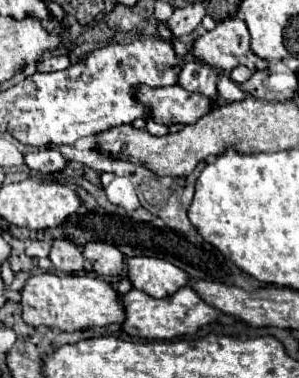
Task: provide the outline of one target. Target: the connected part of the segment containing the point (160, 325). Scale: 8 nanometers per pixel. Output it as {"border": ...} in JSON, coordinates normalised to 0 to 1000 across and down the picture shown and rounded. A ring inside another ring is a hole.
{"border":[[[605,759],[585,780],[518,791],[492,780],[485,770],[438,765],[425,780],[405,786],[418,807],[418,854],[405,860],[425,886],[472,892],[472,897],[579,897],[579,892],[619,892],[659,881],[672,865],[712,854],[719,844],[739,839],[739,823],[692,807],[645,759]]]}

